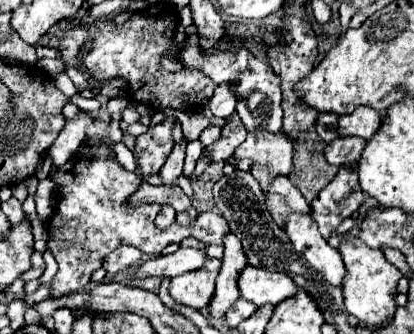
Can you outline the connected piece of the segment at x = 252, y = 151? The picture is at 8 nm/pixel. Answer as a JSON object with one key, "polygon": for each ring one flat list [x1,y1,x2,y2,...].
{"polygon":[[265,129,249,133,247,139,235,149,235,159,251,161,251,175,261,185,263,193,271,187,273,179,289,177,293,169,293,141,287,135,271,135]]}

